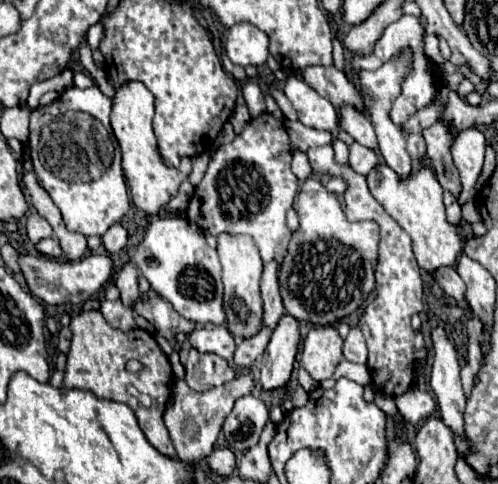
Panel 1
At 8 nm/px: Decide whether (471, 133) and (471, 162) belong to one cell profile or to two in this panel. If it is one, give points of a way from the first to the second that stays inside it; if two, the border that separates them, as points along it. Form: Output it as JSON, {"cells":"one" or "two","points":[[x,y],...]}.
{"cells":"one","points":[[466,160]]}

